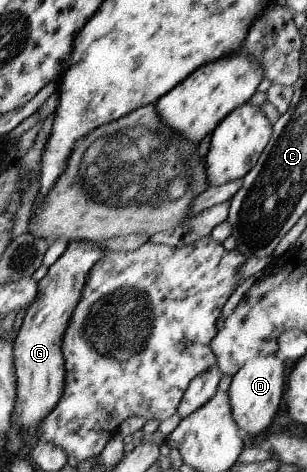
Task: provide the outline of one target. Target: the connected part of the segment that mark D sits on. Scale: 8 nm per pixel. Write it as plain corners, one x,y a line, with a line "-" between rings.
278,354
259,355
259,357
255,357
255,361
247,361
232,377
227,391
229,401
231,401
231,415
242,434
254,437
263,431
269,431
274,424
283,393
286,391
287,372
286,363

